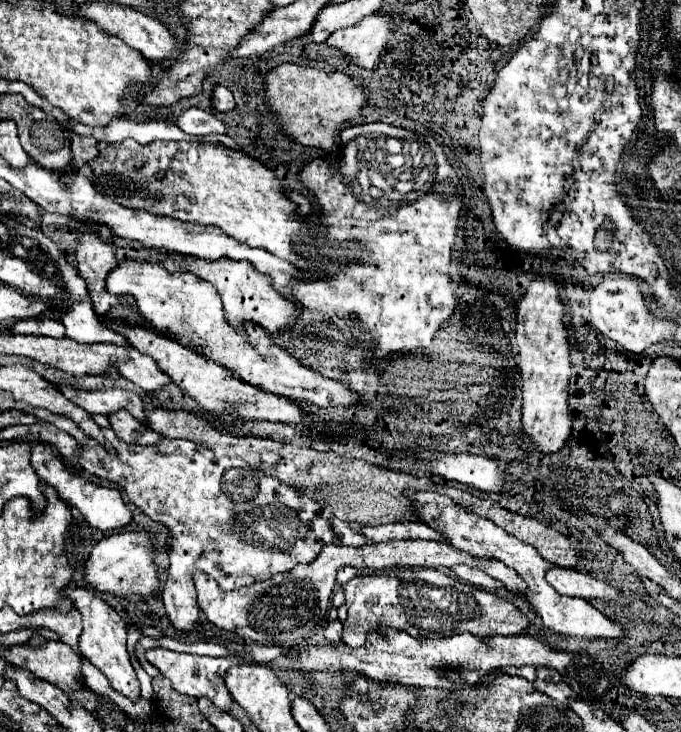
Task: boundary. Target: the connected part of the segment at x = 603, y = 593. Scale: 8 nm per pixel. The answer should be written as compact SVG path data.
M550 568L546 572L546 582L558 590L558 594L566 596L578 596L578 598L604 598L604 600L616 600L622 590L596 580L588 574L582 574L578 570L568 570L568 568Z

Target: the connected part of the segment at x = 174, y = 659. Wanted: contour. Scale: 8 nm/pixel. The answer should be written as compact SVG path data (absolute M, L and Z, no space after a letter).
M152 648L146 650L146 660L150 664L154 664L162 676L166 676L172 682L172 688L176 692L182 692L186 696L206 696L210 698L218 708L222 710L230 710L232 704L232 696L224 686L224 674L228 668L240 664L240 658L228 656L228 658L208 658L208 656L192 656L192 654L180 654L180 652L172 652L168 648Z

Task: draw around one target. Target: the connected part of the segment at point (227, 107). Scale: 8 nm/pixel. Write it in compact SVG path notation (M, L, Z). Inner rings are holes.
M216 86L216 88L214 88L214 96L212 96L212 106L214 106L218 112L230 112L230 110L234 110L234 106L236 106L234 94L232 94L228 88Z

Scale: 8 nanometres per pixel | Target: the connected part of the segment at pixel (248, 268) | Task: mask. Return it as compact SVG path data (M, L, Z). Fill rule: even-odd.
M156 250L154 260L160 262L170 272L186 270L186 272L194 272L198 278L210 282L222 298L222 304L226 310L226 320L240 334L246 334L246 330L244 330L246 322L254 322L254 324L262 326L264 330L268 330L270 334L284 334L284 332L288 332L288 336L294 334L292 328L288 328L288 320L296 318L298 304L286 300L280 292L276 292L272 286L272 278L266 274L260 274L250 262L230 260L230 258L204 260L204 258L190 258L188 254L170 254L170 252L162 252L162 250Z

